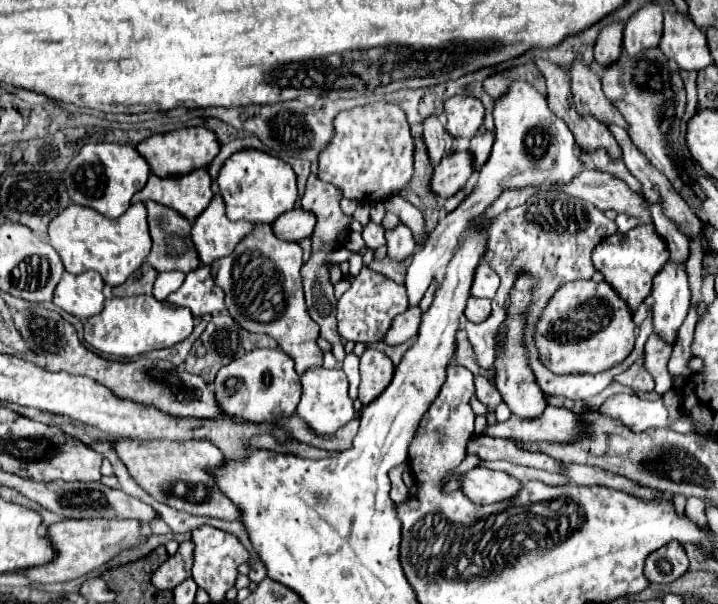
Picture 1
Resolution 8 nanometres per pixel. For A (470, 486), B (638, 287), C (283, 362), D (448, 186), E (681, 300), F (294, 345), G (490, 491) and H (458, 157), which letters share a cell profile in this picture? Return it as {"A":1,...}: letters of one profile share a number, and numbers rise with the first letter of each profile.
{"A":1,"B":2,"C":3,"D":4,"E":5,"F":6,"G":1,"H":4}

